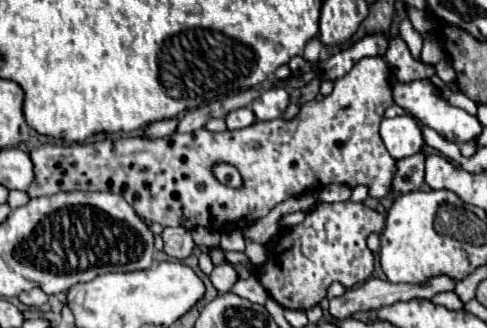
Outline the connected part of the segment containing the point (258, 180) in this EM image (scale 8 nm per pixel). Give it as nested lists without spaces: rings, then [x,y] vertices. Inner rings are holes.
[[[367,57],[367,59],[361,59],[359,63],[355,63],[355,67],[343,75],[343,79],[337,79],[335,85],[333,85],[333,91],[331,95],[323,97],[321,101],[311,101],[311,103],[305,103],[301,105],[299,113],[291,119],[291,121],[285,121],[285,119],[273,119],[273,121],[255,121],[251,127],[243,127],[239,131],[223,131],[223,133],[213,133],[213,131],[207,131],[205,127],[201,127],[199,131],[191,131],[191,133],[173,133],[169,137],[161,137],[161,139],[149,139],[145,135],[135,135],[135,137],[119,137],[119,139],[97,139],[97,141],[85,141],[85,143],[73,143],[73,145],[55,145],[55,143],[43,143],[35,149],[29,151],[29,157],[33,161],[33,167],[35,167],[35,179],[31,183],[31,187],[27,189],[27,195],[29,197],[41,197],[41,195],[53,195],[53,193],[59,193],[59,191],[111,191],[111,193],[119,193],[123,195],[133,207],[135,211],[149,223],[159,223],[163,227],[179,227],[183,225],[185,229],[193,229],[193,227],[209,227],[213,231],[233,231],[233,229],[243,229],[245,225],[251,225],[255,223],[257,219],[265,217],[275,205],[283,203],[285,199],[289,197],[295,197],[295,195],[301,195],[305,189],[315,189],[317,185],[331,185],[331,183],[339,183],[339,185],[347,185],[349,189],[355,189],[357,185],[365,185],[369,189],[369,197],[373,199],[383,199],[387,197],[391,191],[393,191],[393,177],[397,173],[397,161],[387,153],[381,137],[379,137],[379,123],[385,115],[385,109],[393,105],[393,97],[391,97],[391,87],[389,87],[389,79],[387,79],[387,63],[383,57]],[[219,161],[225,161],[225,163],[231,163],[239,169],[241,173],[241,179],[243,179],[243,185],[239,189],[233,189],[233,187],[227,187],[227,185],[221,185],[209,167],[213,167],[215,163]]]

